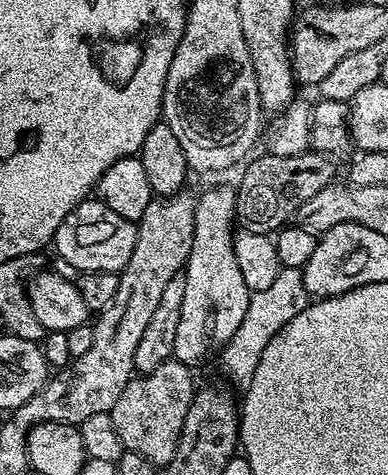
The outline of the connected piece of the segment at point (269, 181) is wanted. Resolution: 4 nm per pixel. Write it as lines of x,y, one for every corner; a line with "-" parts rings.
307,150
295,156
256,156
241,169
242,181
236,184
234,193
234,214
243,232
265,236
277,233
297,213
298,208
304,206
312,194
316,194
316,190
322,190
336,180
334,164
330,161
333,159
325,152

